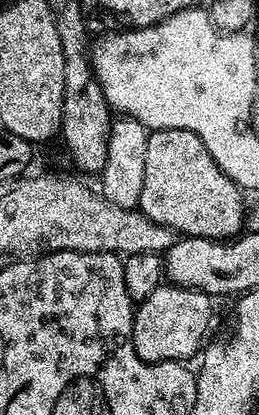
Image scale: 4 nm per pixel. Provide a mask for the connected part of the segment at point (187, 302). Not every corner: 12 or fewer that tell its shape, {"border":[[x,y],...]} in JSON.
{"border":[[161,285],[139,300],[133,345],[148,363],[205,346],[213,296]]}

